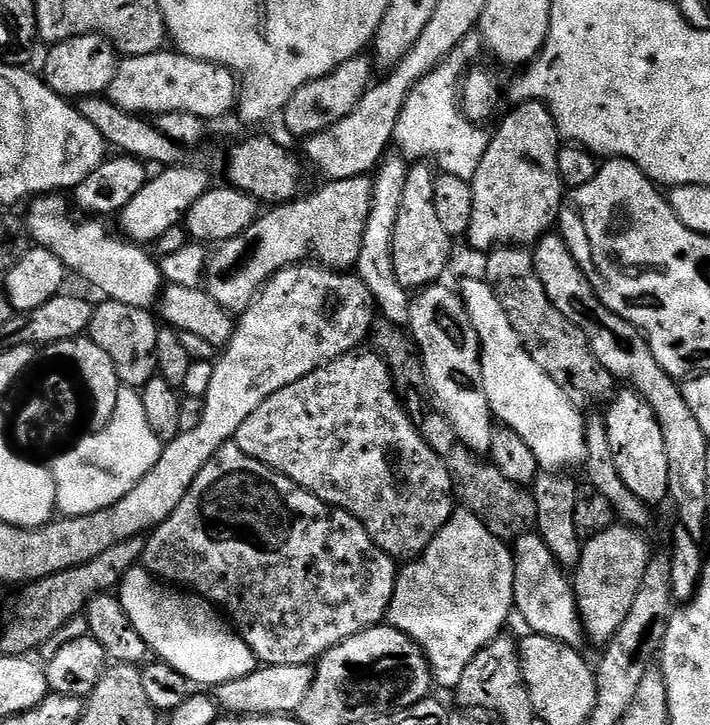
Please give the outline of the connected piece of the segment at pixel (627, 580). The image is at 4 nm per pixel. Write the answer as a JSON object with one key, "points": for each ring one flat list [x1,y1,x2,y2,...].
{"points":[[613,526,583,541,580,561,574,570,576,609,580,611,585,637,597,646,608,644,618,634,618,626,630,614,634,594,638,594,638,586,648,569,648,544,640,536,643,535,637,529]]}

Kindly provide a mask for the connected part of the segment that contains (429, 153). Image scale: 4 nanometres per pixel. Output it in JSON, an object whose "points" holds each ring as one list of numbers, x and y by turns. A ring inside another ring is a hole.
{"points":[[475,39,464,40,457,51,416,84,416,89,402,106,398,126,392,135,395,151,405,160,431,162,440,172,454,174,454,178,469,182,474,174,478,174,478,162,482,162,482,154,486,154,490,139,489,133,484,133,479,123,466,119,464,110,460,107,458,85,462,73,469,67,468,60,476,56,476,48,478,52]]}

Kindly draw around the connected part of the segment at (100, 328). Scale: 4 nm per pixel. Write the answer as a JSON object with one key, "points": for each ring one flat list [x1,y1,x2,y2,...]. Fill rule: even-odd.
{"points":[[101,299,99,303,93,307,87,335,94,342,98,342,98,346,102,346,106,354,110,354,114,361,114,370,118,370,118,378,123,387,137,390,144,388,158,376,156,351,160,328,156,324,157,317,152,317,153,313,147,308,126,306,126,302]]}

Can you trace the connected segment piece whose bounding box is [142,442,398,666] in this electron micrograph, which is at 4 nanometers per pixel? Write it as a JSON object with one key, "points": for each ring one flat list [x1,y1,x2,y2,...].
{"points":[[234,442,224,444,218,450,218,454,214,454,214,458,210,458,210,462,202,466,202,474,194,478,194,486,186,490,186,498,182,498,178,510,174,510,174,514,170,514,166,522,152,529,144,546,142,564,157,580,172,586,183,586,195,595,211,600,217,609,226,613,232,627,244,639,246,646,250,646,257,661,261,665,274,666,315,665,321,656,327,654,334,646,338,646,338,642,346,642,346,638,362,630,385,623,398,575,397,561,387,556,372,541,358,518,354,518,346,510,328,504,322,498,295,484,290,478,286,478,281,472,276,472,270,466,242,454,242,450]]}

